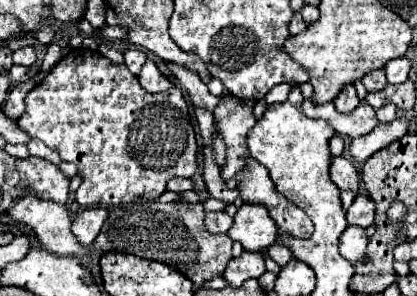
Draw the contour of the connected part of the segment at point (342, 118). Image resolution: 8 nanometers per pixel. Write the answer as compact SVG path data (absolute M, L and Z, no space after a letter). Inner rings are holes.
M304 99L302 112L310 118L328 121L340 135L364 135L364 133L370 133L374 125L378 125L376 111L368 103L360 103L350 113L338 113L334 109L334 103L312 105L310 99Z

